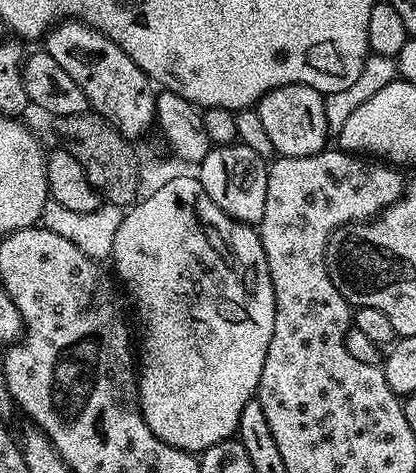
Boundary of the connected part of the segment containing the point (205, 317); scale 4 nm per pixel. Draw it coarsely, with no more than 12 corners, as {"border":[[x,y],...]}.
{"border":[[179,175],[125,212],[140,410],[199,455],[256,396],[259,232]]}

